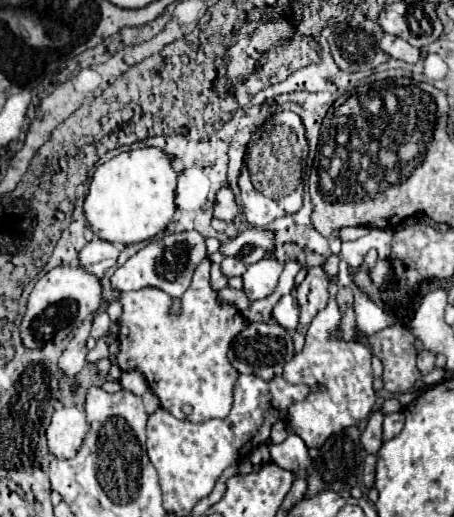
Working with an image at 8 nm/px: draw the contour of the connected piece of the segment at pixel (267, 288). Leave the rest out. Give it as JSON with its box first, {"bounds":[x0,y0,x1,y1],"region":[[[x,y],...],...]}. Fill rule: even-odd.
{"bounds":[242,256,282,300],"region":[[[268,256],[246,268],[246,272],[242,274],[242,282],[244,282],[242,290],[250,300],[266,298],[274,290],[280,274],[282,274],[282,264],[276,258]]]}

